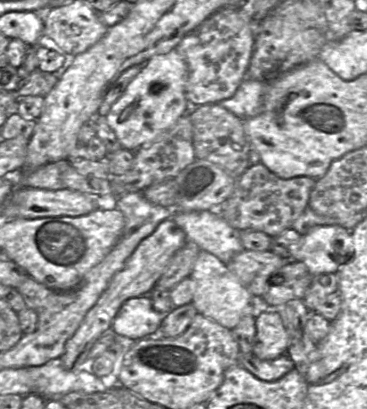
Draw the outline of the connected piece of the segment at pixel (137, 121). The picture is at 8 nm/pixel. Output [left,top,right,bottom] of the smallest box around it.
[104,49,190,152]

